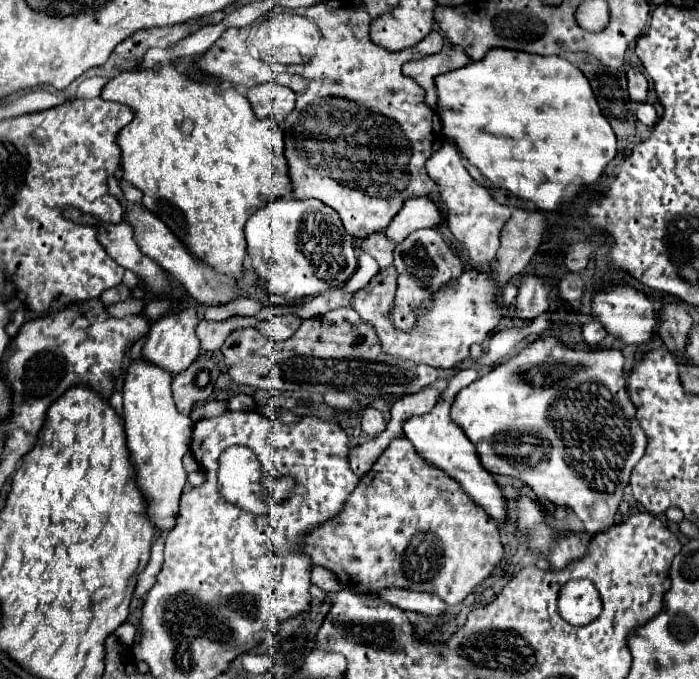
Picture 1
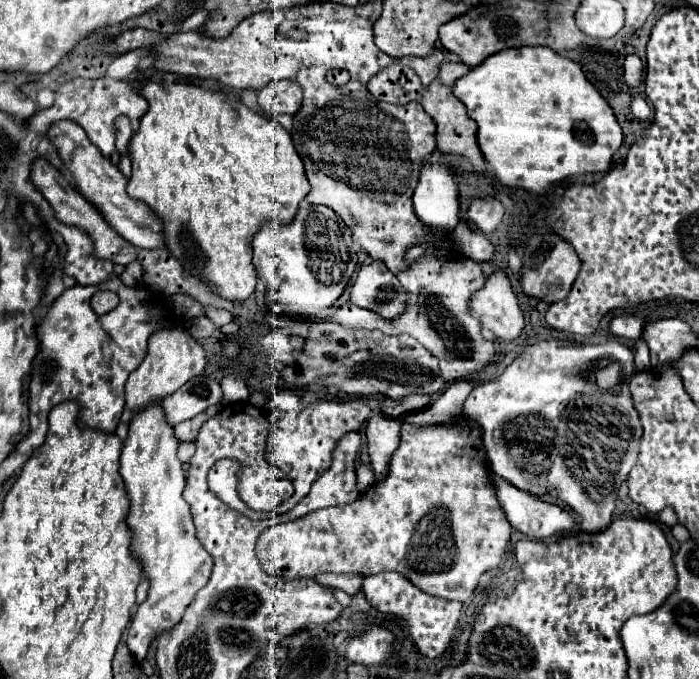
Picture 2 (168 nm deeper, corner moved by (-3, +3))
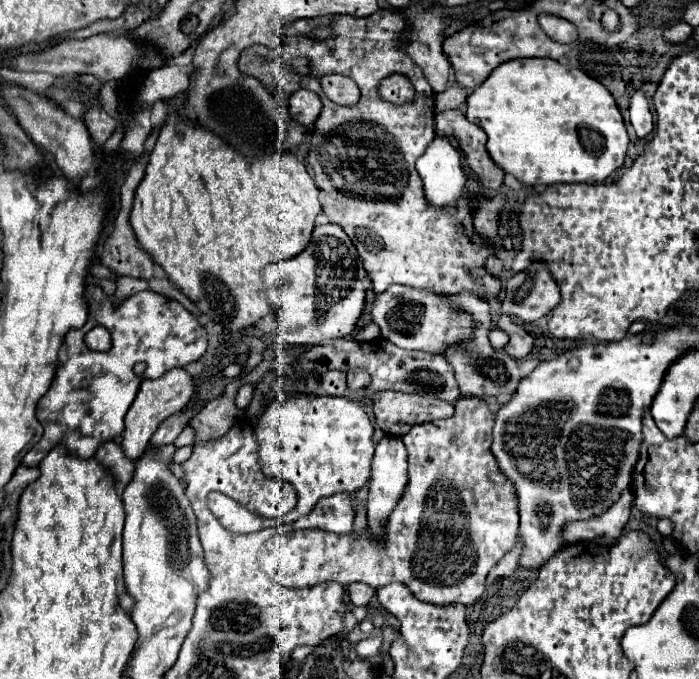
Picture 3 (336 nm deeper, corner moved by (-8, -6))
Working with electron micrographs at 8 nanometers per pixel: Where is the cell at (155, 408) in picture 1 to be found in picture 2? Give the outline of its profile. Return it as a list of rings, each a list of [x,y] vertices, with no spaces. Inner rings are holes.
[[[157,403],[145,407],[131,419],[129,437],[121,451],[119,473],[129,497],[127,523],[133,535],[131,555],[141,563],[143,577],[149,581],[147,599],[137,607],[127,633],[127,647],[137,661],[147,657],[149,645],[159,633],[173,629],[181,621],[195,593],[207,583],[213,567],[211,555],[195,537],[193,517],[181,495],[185,475],[177,459],[177,445],[173,427],[165,423],[165,413]]]

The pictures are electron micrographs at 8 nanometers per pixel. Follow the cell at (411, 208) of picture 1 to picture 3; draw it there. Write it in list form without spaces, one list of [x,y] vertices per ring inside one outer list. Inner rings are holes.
[[[436,136],[424,156],[416,160],[416,170],[432,206],[448,208],[466,196],[468,176],[462,172],[458,150],[446,138]]]

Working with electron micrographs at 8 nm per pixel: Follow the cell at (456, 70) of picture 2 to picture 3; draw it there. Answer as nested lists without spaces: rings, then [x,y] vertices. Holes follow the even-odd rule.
[[[452,84],[448,90],[436,94],[436,112],[448,110],[448,108],[462,108],[468,98],[468,90],[460,84]]]

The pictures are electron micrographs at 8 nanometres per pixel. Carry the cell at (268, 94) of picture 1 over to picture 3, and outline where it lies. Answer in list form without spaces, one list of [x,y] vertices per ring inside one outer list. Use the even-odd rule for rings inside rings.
[[[296,90],[292,96],[290,96],[290,102],[288,102],[288,108],[290,108],[290,114],[292,118],[302,124],[302,126],[312,126],[314,120],[318,118],[320,110],[322,110],[322,102],[318,98],[318,94],[310,92],[310,90]]]

